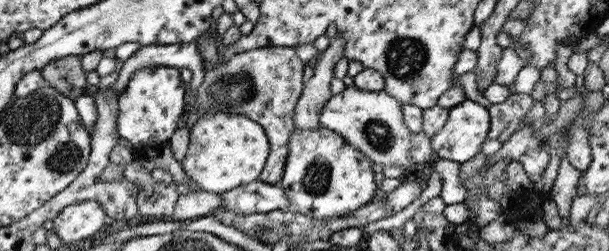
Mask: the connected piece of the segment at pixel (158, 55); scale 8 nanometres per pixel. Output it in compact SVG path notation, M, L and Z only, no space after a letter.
M194 41L187 44L141 45L126 61L118 65L118 80L111 90L117 95L127 85L133 72L146 66L169 66L177 69L189 69L192 77L187 85L188 101L195 103L195 89L203 82L204 69L201 66L200 54Z

